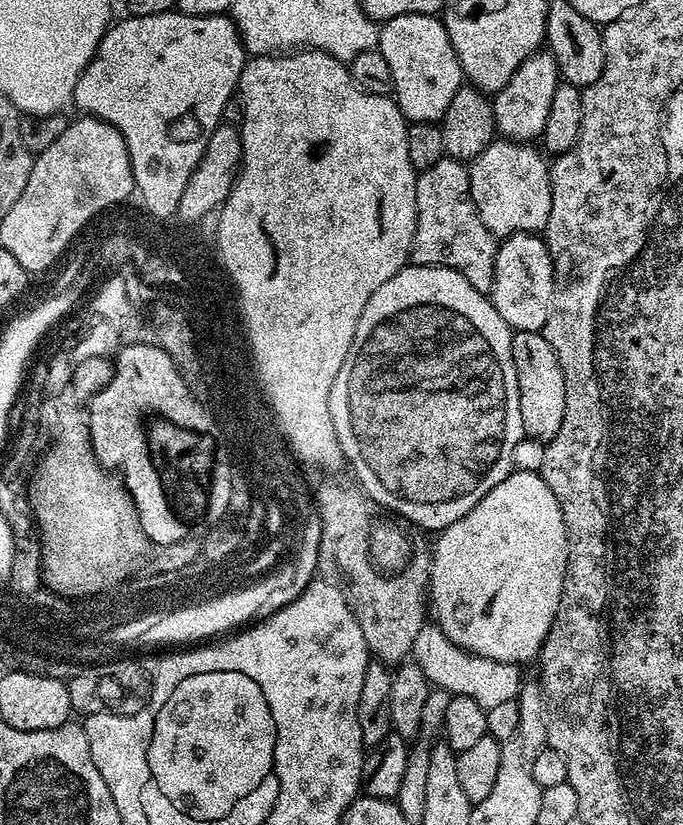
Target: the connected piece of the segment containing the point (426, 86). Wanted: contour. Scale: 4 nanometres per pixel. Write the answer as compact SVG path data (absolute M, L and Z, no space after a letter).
M402 14L379 25L379 52L390 66L392 78L391 95L405 120L437 123L446 114L450 98L458 94L464 80L458 54L446 34L446 26L439 15Z

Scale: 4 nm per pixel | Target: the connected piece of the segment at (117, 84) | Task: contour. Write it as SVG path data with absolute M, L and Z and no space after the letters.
M173 10L153 16L129 15L127 19L117 19L104 33L92 61L78 78L72 104L80 107L83 115L104 120L120 131L130 154L135 191L138 196L140 192L143 211L161 212L172 218L177 215L179 199L208 139L222 124L223 107L237 91L246 49L235 22L224 14L191 16Z

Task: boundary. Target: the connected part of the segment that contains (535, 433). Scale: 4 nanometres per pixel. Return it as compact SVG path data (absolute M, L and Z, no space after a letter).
M513 331L512 357L524 435L530 440L550 441L556 437L558 430L562 430L562 418L566 418L566 378L562 374L558 354L554 354L554 346L550 346L543 331Z

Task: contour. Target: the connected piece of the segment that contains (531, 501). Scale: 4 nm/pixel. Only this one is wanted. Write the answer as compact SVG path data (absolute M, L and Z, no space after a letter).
M513 471L498 486L490 490L470 509L458 522L439 529L437 540L432 544L432 578L430 581L430 604L436 607L435 623L444 631L446 638L454 642L462 650L478 654L482 658L490 658L494 662L506 662L524 666L527 660L535 661L544 646L544 639L552 629L554 618L560 609L560 595L564 589L564 575L568 569L568 531L562 518L562 510L558 498L554 498L554 490L546 486L539 472Z

